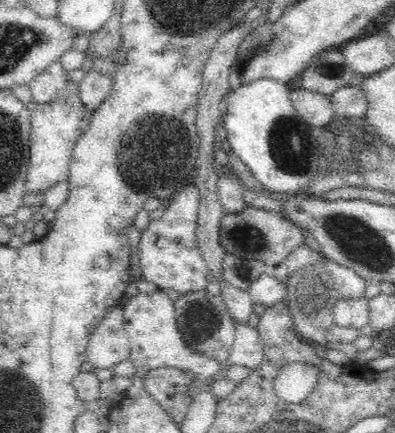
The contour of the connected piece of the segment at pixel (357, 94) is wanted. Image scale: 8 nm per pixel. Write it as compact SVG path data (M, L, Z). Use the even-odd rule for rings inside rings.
M341 87L329 97L337 118L361 119L365 117L368 103L361 87Z

